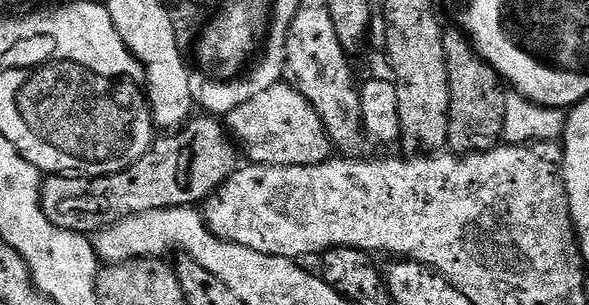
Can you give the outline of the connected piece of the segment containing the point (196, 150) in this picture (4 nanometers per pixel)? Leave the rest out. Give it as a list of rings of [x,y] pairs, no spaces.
[[[192,118],[186,126],[172,134],[175,135],[172,139],[156,138],[145,157],[141,157],[141,161],[124,171],[98,177],[72,177],[67,173],[55,173],[44,178],[41,183],[41,202],[45,217],[49,217],[53,225],[66,231],[98,233],[104,227],[111,227],[122,219],[128,219],[130,215],[140,215],[166,207],[189,207],[210,199],[211,194],[240,166],[241,155],[235,140],[218,118],[202,118]]]

